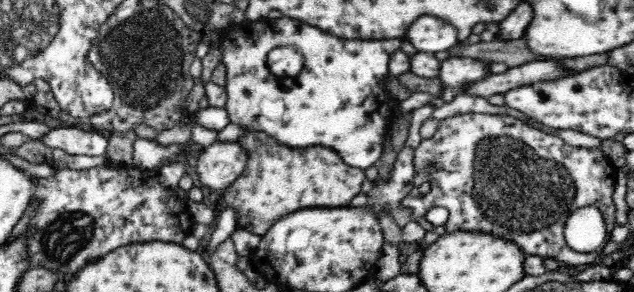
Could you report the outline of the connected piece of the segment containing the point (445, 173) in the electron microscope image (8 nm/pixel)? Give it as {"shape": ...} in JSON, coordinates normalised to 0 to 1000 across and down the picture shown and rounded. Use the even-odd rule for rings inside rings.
{"shape":[[[729,387],[716,394],[715,401],[707,401],[697,411],[692,411],[692,435],[689,435],[689,452],[680,476],[667,476],[662,483],[659,500],[653,510],[651,524],[651,568],[655,568],[655,606],[651,606],[651,640],[645,658],[645,671],[639,675],[632,688],[632,702],[640,716],[650,716],[651,753],[658,764],[662,764],[672,791],[685,791],[694,808],[703,798],[715,798],[716,791],[737,791],[740,798],[756,791],[765,791],[765,798],[778,798],[781,812],[790,815],[800,825],[812,825],[815,842],[830,866],[830,873],[850,873],[856,884],[875,887],[879,894],[890,894],[897,908],[920,908],[920,904],[935,904],[938,894],[945,894],[945,880],[951,856],[951,839],[956,839],[964,825],[964,791],[970,777],[970,695],[967,692],[967,661],[970,613],[975,579],[964,545],[959,541],[953,524],[950,507],[926,507],[926,503],[905,503],[891,493],[885,473],[879,462],[866,462],[866,455],[856,455],[850,442],[844,442],[838,428],[830,425],[828,418],[809,404],[800,390],[784,390],[774,394],[767,387]],[[924,702],[935,702],[942,709],[950,729],[953,760],[956,764],[956,815],[953,818],[953,836],[945,842],[940,856],[935,856],[929,866],[916,866],[907,856],[902,856],[890,815],[890,771],[894,757],[894,743],[913,716],[913,709],[923,709]],[[686,709],[700,709],[708,726],[708,743],[703,764],[697,774],[686,774],[678,760],[670,753],[670,736],[681,712]]]}

